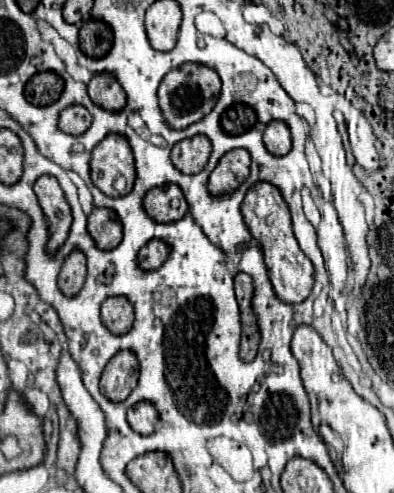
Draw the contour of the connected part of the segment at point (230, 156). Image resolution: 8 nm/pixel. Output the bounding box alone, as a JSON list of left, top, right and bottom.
[208,148,250,196]

